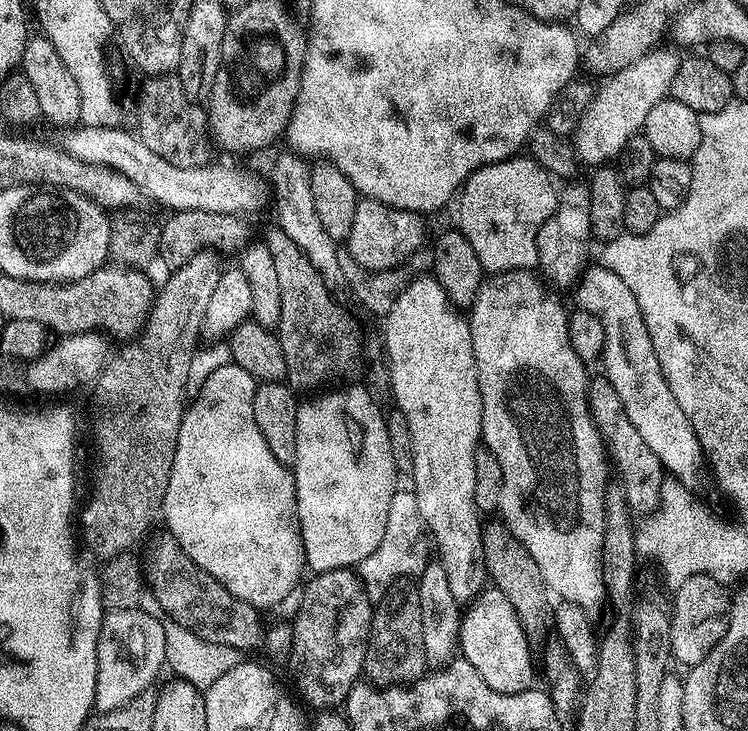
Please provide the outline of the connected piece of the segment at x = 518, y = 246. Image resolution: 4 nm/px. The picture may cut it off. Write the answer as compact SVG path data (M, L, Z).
M524 154L487 164L468 175L458 192L458 231L474 246L485 273L523 272L537 267L536 235L558 207L558 195L547 168Z

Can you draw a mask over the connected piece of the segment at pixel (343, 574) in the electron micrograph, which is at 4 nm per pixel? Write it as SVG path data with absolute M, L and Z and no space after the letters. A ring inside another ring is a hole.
M353 569L317 572L311 578L308 585L303 585L304 593L303 588L299 593L300 605L295 605L290 621L292 649L286 667L296 687L295 695L305 705L315 710L336 710L361 679L374 604Z

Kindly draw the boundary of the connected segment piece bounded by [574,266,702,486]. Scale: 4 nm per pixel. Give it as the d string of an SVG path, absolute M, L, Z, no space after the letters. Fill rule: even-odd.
M585 267L580 279L574 285L576 291L575 307L582 312L594 314L602 326L604 350L602 353L603 375L614 386L615 393L626 410L626 418L630 418L630 426L638 430L638 435L654 454L658 454L658 462L664 465L669 477L677 476L679 483L692 486L700 476L702 453L686 414L670 394L670 388L658 366L654 354L645 311L638 301L637 293L632 292L616 272L609 267Z

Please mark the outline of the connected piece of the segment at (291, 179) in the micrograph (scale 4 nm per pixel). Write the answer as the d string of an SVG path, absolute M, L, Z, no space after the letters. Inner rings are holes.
M294 154L280 156L272 164L272 180L270 190L274 195L274 208L276 204L275 223L298 246L306 258L315 268L321 270L338 269L338 246L322 230L318 216L314 214L314 194L310 194L310 178L312 177L309 165L301 162ZM305 164L305 165L304 165Z

